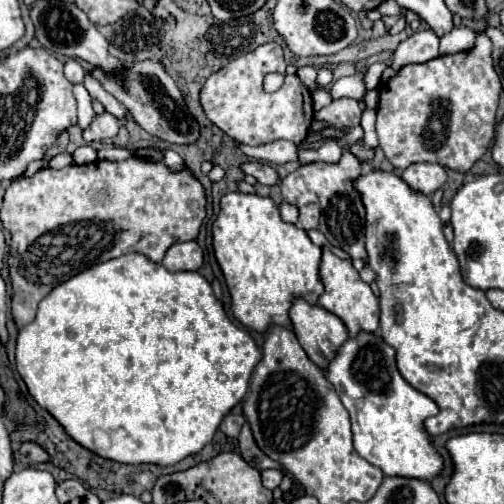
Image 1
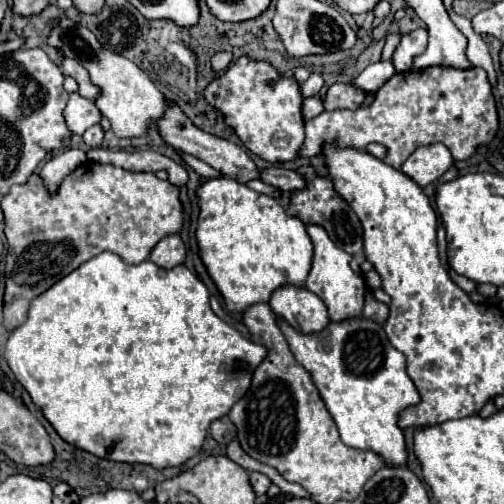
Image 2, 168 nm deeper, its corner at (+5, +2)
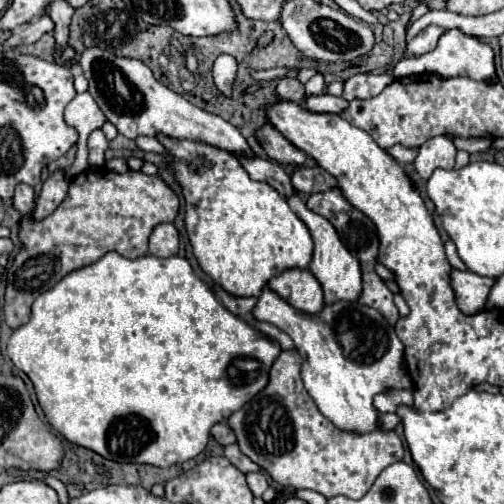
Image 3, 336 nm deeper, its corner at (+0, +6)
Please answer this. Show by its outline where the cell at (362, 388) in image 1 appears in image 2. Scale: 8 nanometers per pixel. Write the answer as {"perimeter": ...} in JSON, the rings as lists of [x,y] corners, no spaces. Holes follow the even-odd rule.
{"perimeter":[[[363,316],[345,320],[345,322],[331,322],[325,330],[321,330],[317,334],[301,334],[301,332],[293,330],[285,320],[279,320],[279,326],[281,326],[297,362],[301,362],[305,366],[305,370],[309,370],[309,374],[313,376],[313,382],[315,382],[321,398],[325,400],[327,410],[333,414],[341,440],[351,448],[371,450],[371,452],[379,454],[387,466],[407,466],[409,454],[407,454],[403,430],[399,428],[399,416],[405,408],[419,404],[421,396],[405,372],[405,354],[391,346],[383,326],[377,322],[371,322]]]}

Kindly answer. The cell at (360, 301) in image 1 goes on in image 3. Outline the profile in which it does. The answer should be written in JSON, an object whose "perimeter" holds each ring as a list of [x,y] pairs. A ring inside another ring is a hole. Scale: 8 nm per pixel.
{"perimeter":[[[298,194],[288,198],[288,206],[296,212],[296,216],[308,226],[312,240],[314,240],[314,256],[308,266],[308,270],[318,278],[324,290],[324,302],[336,302],[336,300],[358,300],[362,292],[362,278],[360,278],[360,264],[358,260],[344,248],[340,242],[334,226],[320,214],[314,214],[306,208],[306,204],[298,198]]]}

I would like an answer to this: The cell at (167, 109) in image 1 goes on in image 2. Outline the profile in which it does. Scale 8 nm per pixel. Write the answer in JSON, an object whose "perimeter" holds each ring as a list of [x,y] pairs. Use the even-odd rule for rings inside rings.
{"perimeter":[[[167,102],[163,116],[157,118],[157,120],[153,120],[153,124],[157,126],[157,130],[159,130],[161,138],[165,140],[165,144],[169,144],[169,146],[173,146],[173,148],[177,148],[177,150],[181,150],[185,154],[191,154],[191,156],[207,162],[209,166],[213,166],[215,170],[219,170],[223,176],[233,178],[233,180],[243,182],[243,184],[249,182],[249,180],[253,180],[253,178],[259,178],[257,166],[253,164],[253,160],[245,154],[245,150],[241,146],[237,146],[237,144],[233,144],[233,142],[229,142],[225,138],[211,136],[211,134],[203,132],[201,128],[197,128],[187,118],[187,114],[175,102]]]}

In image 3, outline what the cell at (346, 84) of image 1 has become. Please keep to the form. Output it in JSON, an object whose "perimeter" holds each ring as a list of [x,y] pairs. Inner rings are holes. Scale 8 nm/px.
{"perimeter":[[[448,30],[442,34],[436,50],[424,54],[424,56],[412,56],[412,58],[404,58],[400,62],[394,64],[394,76],[396,78],[404,78],[404,76],[414,76],[414,74],[436,74],[440,78],[458,78],[458,76],[466,76],[470,80],[478,80],[478,82],[488,82],[488,84],[496,84],[498,76],[496,76],[496,66],[494,66],[494,52],[488,44],[480,42],[474,36],[466,36],[460,30]]]}

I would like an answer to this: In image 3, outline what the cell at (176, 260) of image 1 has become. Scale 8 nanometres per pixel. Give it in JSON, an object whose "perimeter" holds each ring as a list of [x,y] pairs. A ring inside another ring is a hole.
{"perimeter":[[[170,222],[158,224],[150,234],[150,254],[154,256],[160,256],[160,258],[174,256],[178,252],[178,244],[180,244],[178,232]]]}

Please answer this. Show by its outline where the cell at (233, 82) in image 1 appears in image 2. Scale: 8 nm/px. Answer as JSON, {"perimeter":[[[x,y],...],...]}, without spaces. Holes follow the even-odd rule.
{"perimeter":[[[241,56],[233,64],[229,64],[225,74],[217,76],[213,82],[207,84],[205,100],[207,100],[207,104],[211,104],[215,110],[219,110],[223,114],[225,124],[231,126],[235,130],[235,134],[239,136],[239,140],[259,158],[263,158],[267,162],[287,162],[287,160],[297,158],[305,132],[303,132],[303,114],[301,114],[303,96],[301,96],[301,90],[299,90],[295,78],[279,78],[277,68],[273,68],[269,62]],[[271,78],[277,80],[275,86],[269,86]]]}

